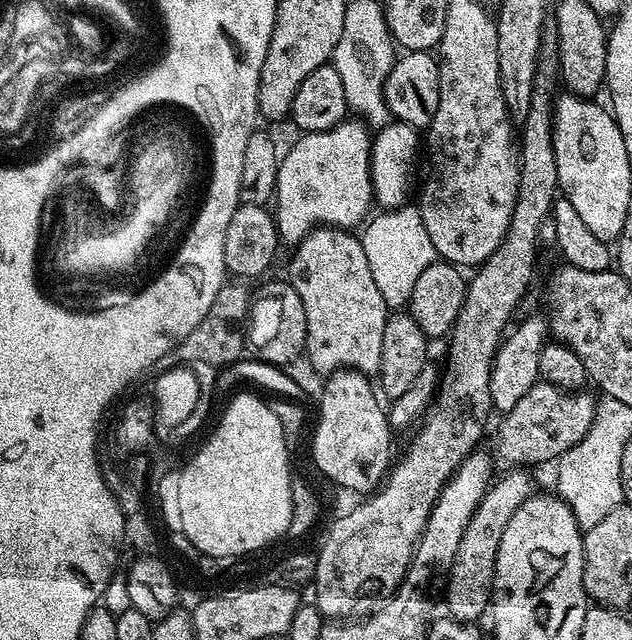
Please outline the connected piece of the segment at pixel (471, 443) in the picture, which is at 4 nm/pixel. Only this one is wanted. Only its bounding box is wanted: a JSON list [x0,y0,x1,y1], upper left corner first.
[313,22,561,622]

